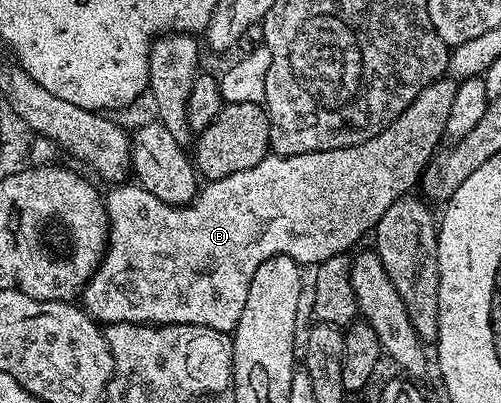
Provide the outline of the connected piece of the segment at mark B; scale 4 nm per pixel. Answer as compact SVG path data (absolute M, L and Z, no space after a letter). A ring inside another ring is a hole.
M442 77L436 79L434 83L429 83L407 105L407 109L401 114L395 122L388 124L376 133L369 136L368 139L362 139L361 142L353 147L331 147L328 149L310 149L301 151L298 155L278 155L270 153L266 155L259 165L251 165L251 169L243 169L239 173L231 173L222 179L214 179L206 182L204 186L197 191L192 202L186 202L184 205L177 203L164 203L159 201L147 189L140 185L113 185L108 188L109 196L104 196L103 202L105 212L109 218L109 242L105 249L105 254L101 257L101 262L97 265L97 270L85 284L79 299L83 304L84 310L89 312L92 319L97 320L98 324L108 325L110 323L148 323L150 325L160 325L162 323L190 323L200 327L210 327L216 331L232 332L237 326L237 314L243 309L247 301L247 289L255 269L267 257L276 255L286 255L294 259L298 265L313 263L320 265L336 255L345 255L348 247L353 247L365 234L372 232L377 226L377 222L391 209L391 205L396 203L406 193L418 186L419 178L427 164L434 158L433 150L440 145L441 139L445 135L445 126L447 125L447 113L451 109L451 101L455 101L458 80L453 77Z

